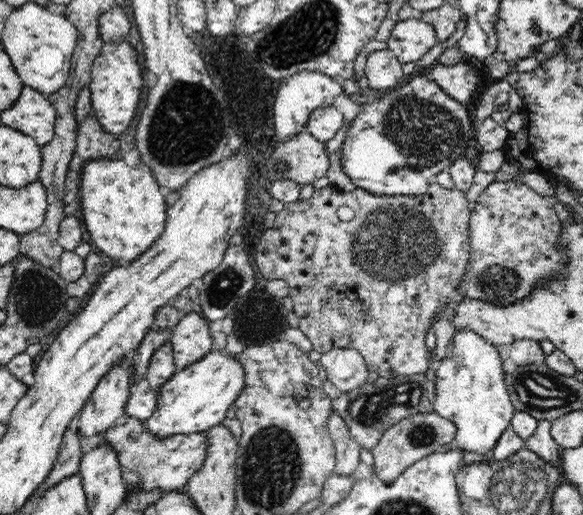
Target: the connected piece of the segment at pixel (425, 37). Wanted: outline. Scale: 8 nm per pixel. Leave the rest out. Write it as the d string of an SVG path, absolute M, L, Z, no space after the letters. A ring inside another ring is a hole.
M420 18L397 20L387 42L401 65L415 63L436 45L435 29Z

